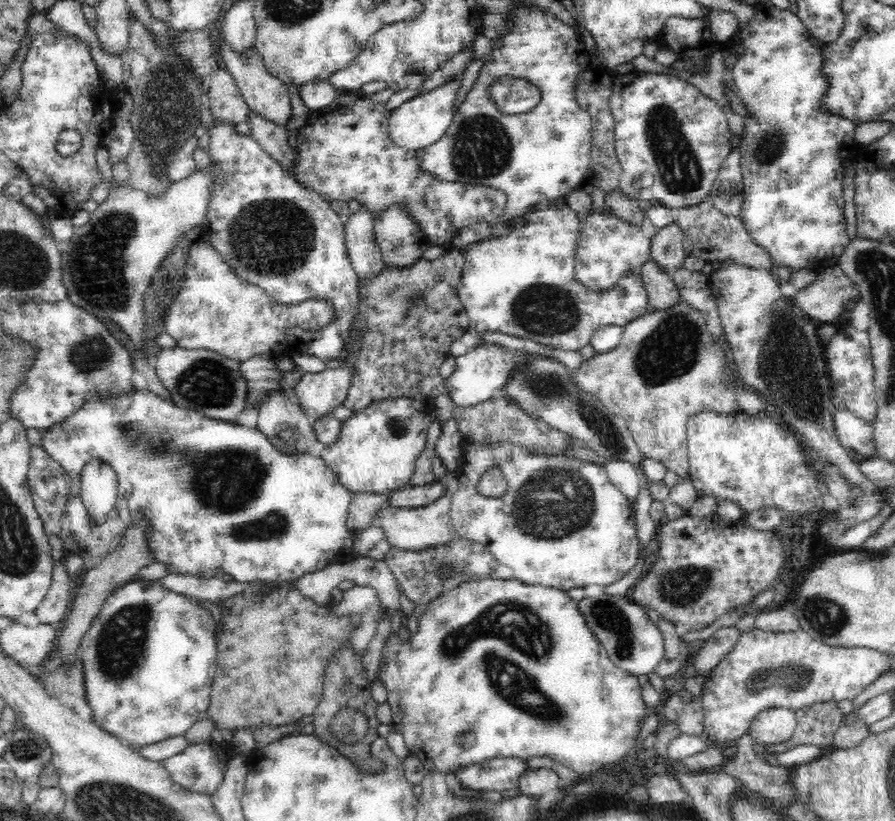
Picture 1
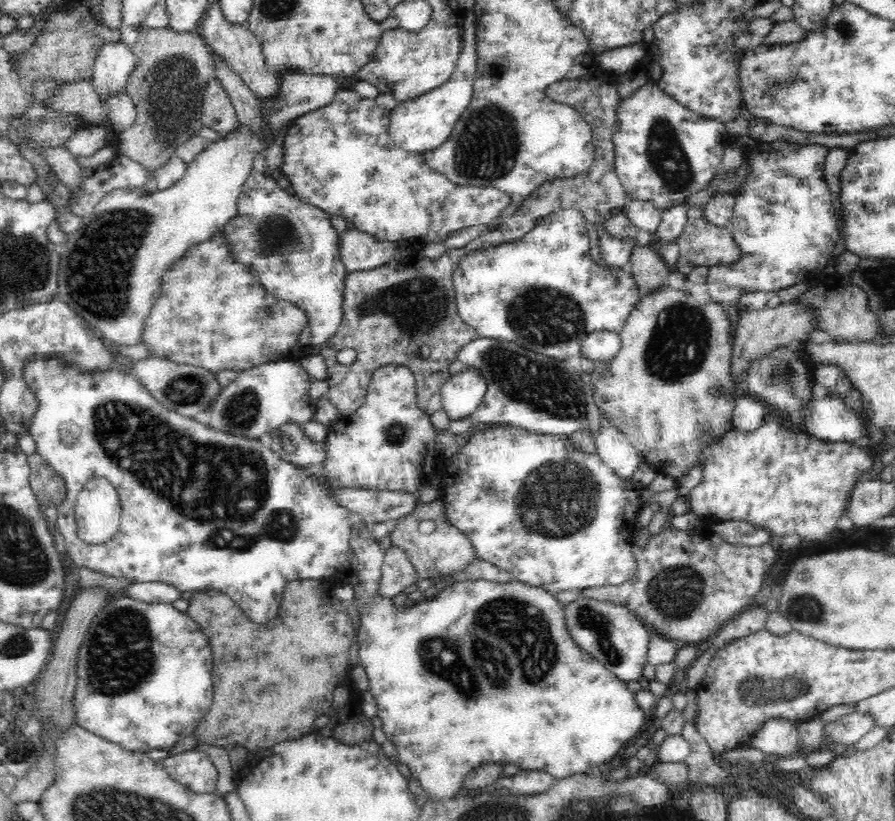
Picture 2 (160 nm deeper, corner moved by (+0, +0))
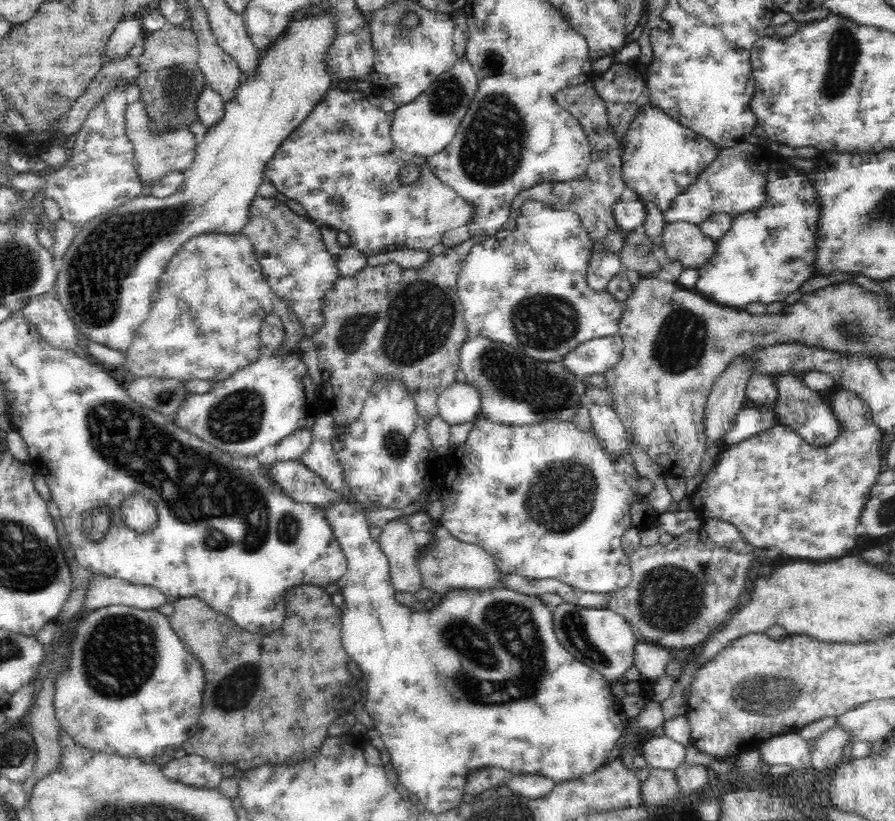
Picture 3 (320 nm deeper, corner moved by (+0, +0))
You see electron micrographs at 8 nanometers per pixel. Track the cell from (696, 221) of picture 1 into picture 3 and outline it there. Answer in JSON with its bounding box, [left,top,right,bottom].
[662,223,717,270]

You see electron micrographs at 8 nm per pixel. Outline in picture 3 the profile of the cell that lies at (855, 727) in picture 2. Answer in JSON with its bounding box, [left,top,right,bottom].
[812,725,854,772]

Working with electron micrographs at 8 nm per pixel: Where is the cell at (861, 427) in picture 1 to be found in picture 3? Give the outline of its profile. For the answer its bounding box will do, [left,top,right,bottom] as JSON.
[775,375,841,446]

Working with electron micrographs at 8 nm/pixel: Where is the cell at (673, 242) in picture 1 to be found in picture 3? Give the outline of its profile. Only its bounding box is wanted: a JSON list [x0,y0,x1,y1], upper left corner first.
[663,141,768,225]

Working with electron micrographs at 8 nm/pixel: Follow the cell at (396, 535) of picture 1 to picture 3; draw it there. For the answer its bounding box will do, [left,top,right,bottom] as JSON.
[417,535,503,595]

